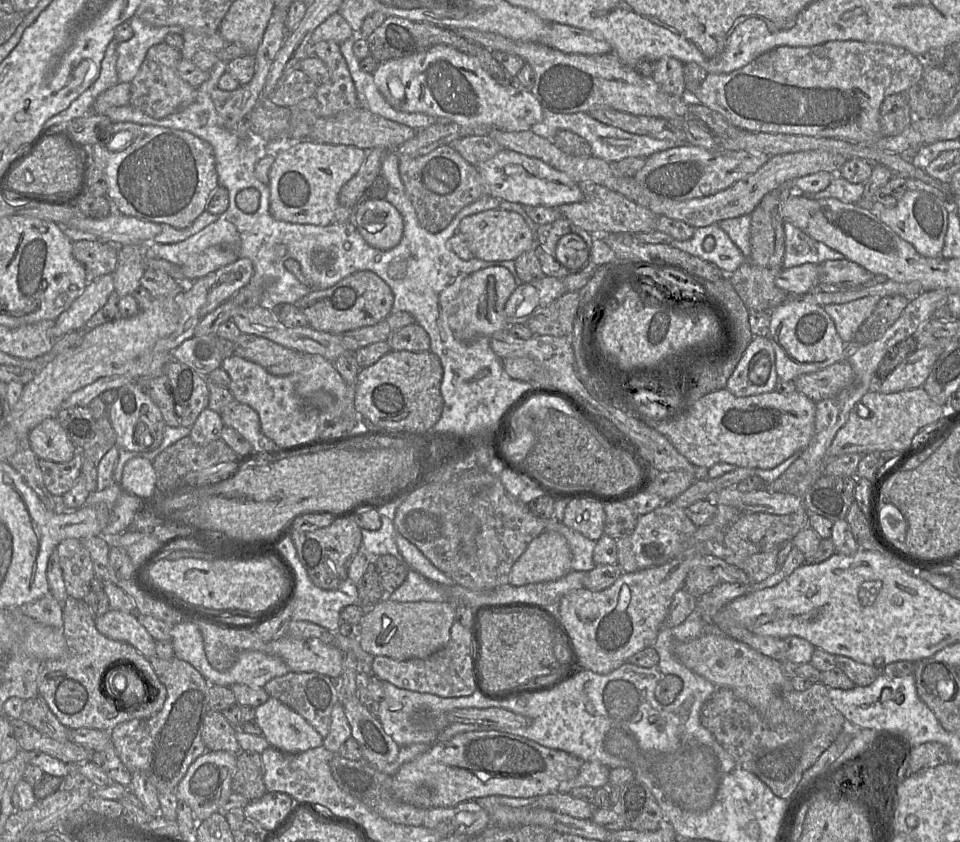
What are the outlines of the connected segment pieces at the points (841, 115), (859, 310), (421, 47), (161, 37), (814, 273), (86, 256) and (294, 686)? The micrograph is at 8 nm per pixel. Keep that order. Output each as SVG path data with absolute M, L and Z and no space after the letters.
M847 40L810 47L780 46L733 72L708 73L695 92L688 95L720 113L734 126L747 131L827 137L861 143L881 137L879 119L883 100L919 83L923 70L924 62L920 57L890 44Z
M866 296L847 303L827 304L823 308L833 319L841 339L847 343L853 340L855 332L871 315L881 298Z
M389 16L367 37L366 41L370 49L370 55L375 58L378 63L407 57L428 50L435 45L447 45L477 58L482 66L498 82L508 85L514 84L510 80L510 78L513 77L511 77L503 66L493 57L492 51L457 35L454 30L448 28L440 28L429 23L413 22L402 17Z
M135 15L129 21L133 36L117 46L116 70L118 80L122 83L130 83L133 80L150 47L164 42L169 33L181 35L183 31L179 26L152 26Z
M814 263L783 268L775 278L776 286L789 295L805 295L818 283L818 265Z
M106 241L73 242L72 253L83 265L87 283L100 276L113 274L118 263L118 247Z
M289 672L268 681L264 690L301 715L323 739L328 735L333 707L340 702L335 680L316 672Z

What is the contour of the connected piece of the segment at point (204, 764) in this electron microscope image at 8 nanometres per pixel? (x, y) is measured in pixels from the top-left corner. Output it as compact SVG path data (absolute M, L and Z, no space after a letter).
M207 751L195 759L175 789L178 800L184 801L197 821L203 821L219 811L220 805L232 793L231 782L237 755L227 751Z

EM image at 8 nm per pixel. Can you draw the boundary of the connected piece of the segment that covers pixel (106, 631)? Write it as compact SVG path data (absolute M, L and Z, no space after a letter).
M110 609L104 615L95 617L95 626L98 631L109 639L126 642L132 645L146 658L156 657L156 641L148 633L146 628L140 624L136 613L126 613L119 610Z

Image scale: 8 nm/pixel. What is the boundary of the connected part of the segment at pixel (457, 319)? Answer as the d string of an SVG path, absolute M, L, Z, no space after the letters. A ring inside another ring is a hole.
M492 266L480 269L467 276L458 292L457 297L451 301L450 314L448 325L458 341L469 341L476 336L491 336L493 333L507 329L507 321L505 319L504 307L505 304L516 289L516 281L511 272L502 266Z

